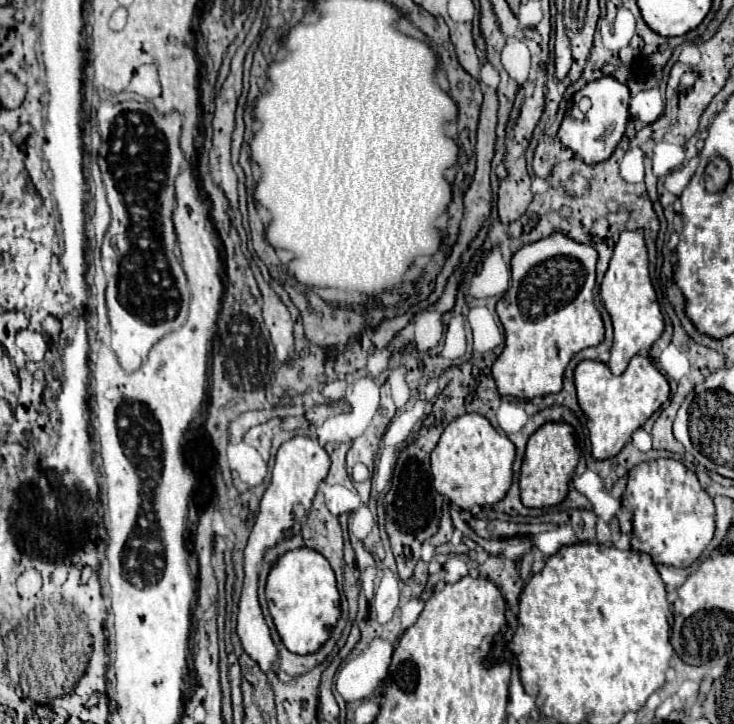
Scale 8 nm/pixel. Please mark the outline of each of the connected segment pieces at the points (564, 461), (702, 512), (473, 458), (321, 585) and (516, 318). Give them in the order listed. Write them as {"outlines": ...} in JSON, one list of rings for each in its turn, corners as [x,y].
{"outlines":[[[[545,423],[527,441],[525,459],[521,465],[519,491],[525,507],[551,507],[565,499],[573,471],[579,461],[579,451],[573,439],[573,427],[567,423]]],[[[655,459],[643,461],[629,471],[623,495],[633,511],[631,547],[649,553],[653,563],[687,569],[699,559],[715,533],[713,499],[703,491],[697,475],[681,461]]],[[[465,413],[445,427],[431,453],[433,489],[461,509],[471,509],[473,505],[493,505],[501,501],[511,487],[513,459],[515,445],[507,439],[507,435],[497,433],[483,415]]],[[[309,547],[287,551],[273,563],[265,585],[265,597],[283,645],[299,655],[315,653],[329,639],[341,615],[335,573],[323,555]]],[[[563,233],[523,245],[511,259],[511,285],[497,303],[505,329],[505,349],[493,363],[493,377],[501,395],[533,399],[561,391],[563,371],[571,357],[585,347],[599,345],[605,327],[593,305],[597,251]]]]}

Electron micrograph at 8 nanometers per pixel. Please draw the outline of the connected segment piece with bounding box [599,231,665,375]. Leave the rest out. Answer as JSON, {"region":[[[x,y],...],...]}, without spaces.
{"region":[[[625,231],[615,245],[609,269],[601,281],[601,299],[613,321],[613,345],[609,369],[613,375],[621,375],[627,363],[641,349],[651,349],[651,345],[661,337],[665,323],[661,309],[657,305],[657,295],[649,277],[649,259],[643,231]]]}

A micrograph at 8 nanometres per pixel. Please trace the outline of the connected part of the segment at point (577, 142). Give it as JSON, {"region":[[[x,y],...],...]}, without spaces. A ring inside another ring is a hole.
{"region":[[[605,75],[601,79],[595,79],[587,83],[583,89],[579,89],[573,95],[573,105],[565,113],[561,127],[559,127],[559,139],[565,147],[569,147],[573,153],[577,153],[585,163],[597,163],[607,157],[611,157],[615,145],[625,133],[625,125],[629,121],[629,89],[627,85],[619,83],[615,77]],[[581,97],[591,99],[591,109],[583,113],[577,103]]]}

